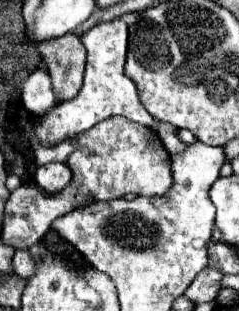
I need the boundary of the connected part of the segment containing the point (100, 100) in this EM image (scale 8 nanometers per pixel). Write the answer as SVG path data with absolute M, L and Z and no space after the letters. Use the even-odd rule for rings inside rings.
M115 19L111 23L101 23L99 27L93 27L87 31L87 35L81 37L85 49L87 49L87 69L85 69L85 81L79 91L79 95L71 101L63 101L61 105L49 109L43 117L33 121L31 133L33 137L43 145L43 147L55 147L65 139L75 139L95 123L111 117L111 115L121 115L127 117L129 121L135 121L139 125L151 127L153 131L159 133L165 149L175 155L183 151L185 143L181 143L175 135L175 127L167 125L163 121L153 119L147 109L141 105L135 83L123 73L125 65L125 55L127 55L127 23L123 19Z

